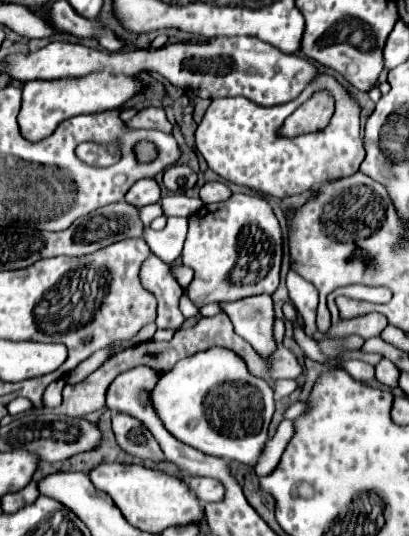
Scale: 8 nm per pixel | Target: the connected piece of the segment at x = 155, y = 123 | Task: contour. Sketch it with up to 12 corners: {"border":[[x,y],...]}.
{"border":[[145,108],[129,128],[157,128],[167,134],[173,124],[163,108]]}

